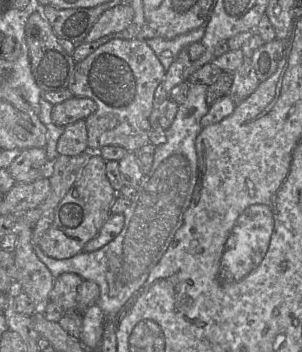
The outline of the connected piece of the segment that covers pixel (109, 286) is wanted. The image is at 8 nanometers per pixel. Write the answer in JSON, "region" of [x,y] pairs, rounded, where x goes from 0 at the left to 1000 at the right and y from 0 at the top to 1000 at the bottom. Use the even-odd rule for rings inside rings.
{"region":[[[626,239],[613,287],[589,301],[573,349],[546,369],[550,403],[517,415],[503,474],[490,491],[474,494],[430,585],[407,605],[414,628],[394,668],[318,713],[268,713],[242,730],[205,739],[156,727],[132,696],[113,699],[119,724],[159,759],[179,790],[209,776],[252,776],[278,795],[301,795],[328,810],[331,841],[318,864],[344,892],[348,920],[361,912],[381,912],[414,864],[477,810],[500,767],[550,716],[583,656],[606,636],[609,608],[629,582],[656,503],[646,401],[669,369],[666,338],[695,304],[682,287],[685,247],[682,241]]]}

